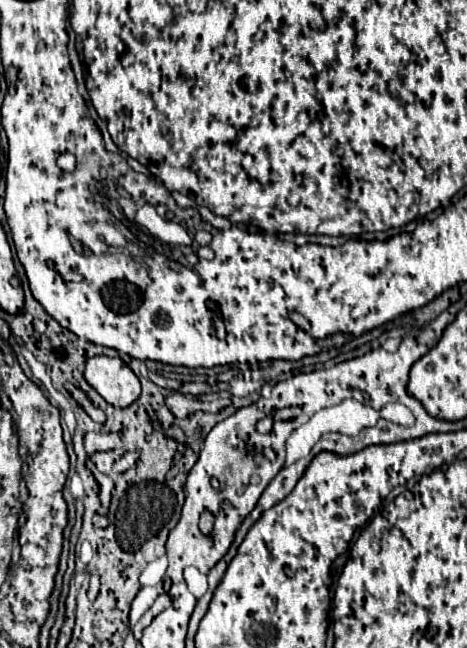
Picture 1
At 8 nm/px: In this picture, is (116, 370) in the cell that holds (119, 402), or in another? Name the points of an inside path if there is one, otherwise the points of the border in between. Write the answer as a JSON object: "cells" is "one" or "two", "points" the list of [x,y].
{"cells":"one","points":[[117,401]]}

